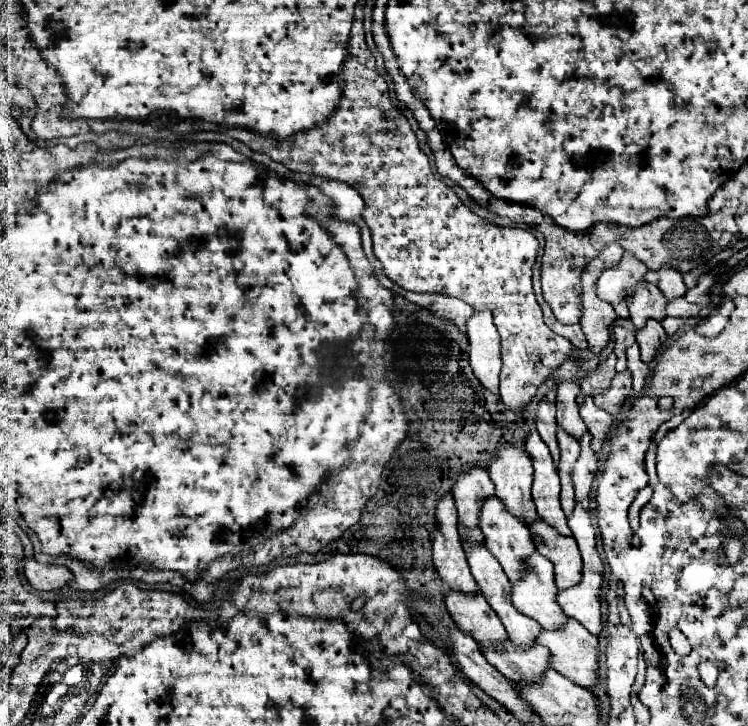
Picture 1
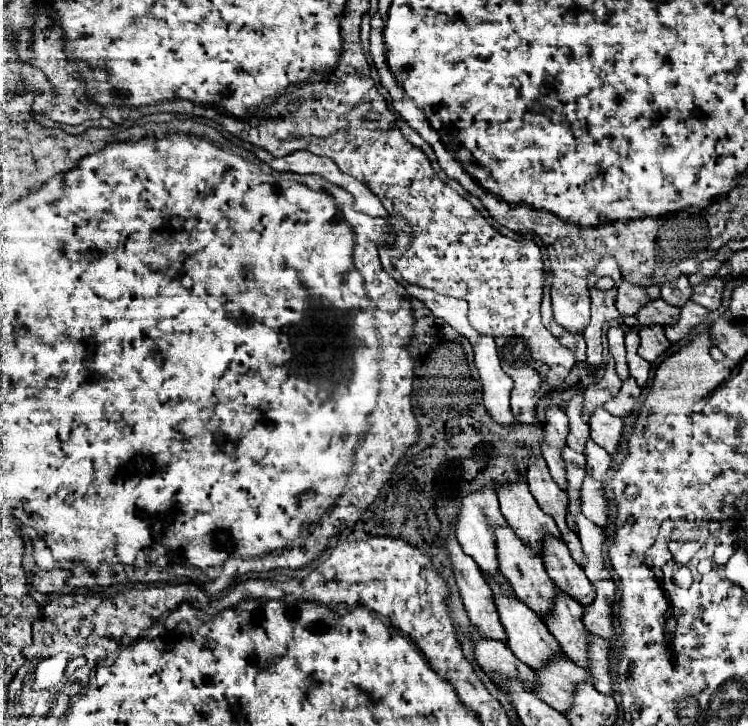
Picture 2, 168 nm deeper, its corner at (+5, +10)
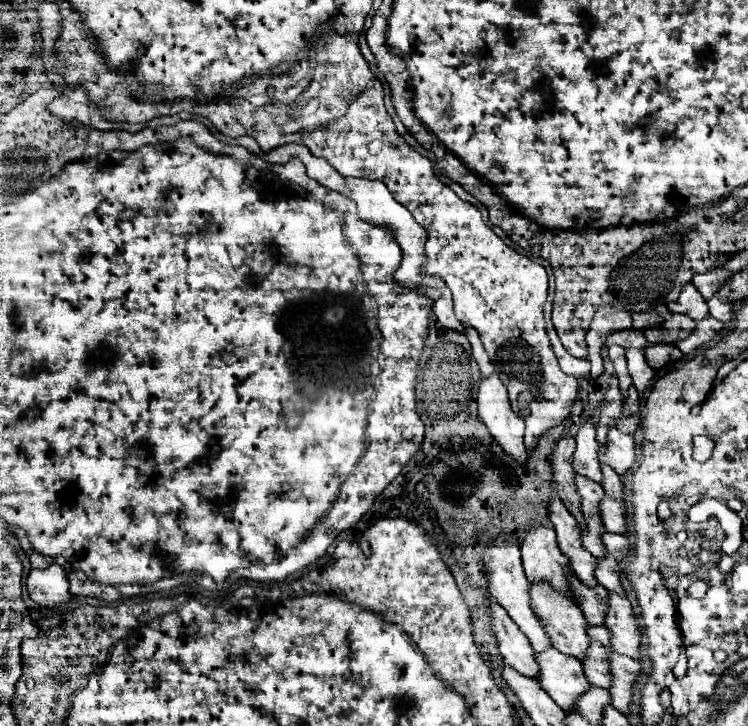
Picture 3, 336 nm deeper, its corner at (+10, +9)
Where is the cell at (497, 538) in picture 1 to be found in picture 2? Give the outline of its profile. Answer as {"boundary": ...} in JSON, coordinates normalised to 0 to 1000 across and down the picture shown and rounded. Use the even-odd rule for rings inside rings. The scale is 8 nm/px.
{"boundary":[[[666,723],[660,729],[660,740],[663,740],[668,789],[679,798],[687,817],[693,817],[693,822],[698,822],[698,828],[703,828],[703,833],[709,833],[709,839],[714,839],[719,847],[725,847],[725,839],[730,839],[730,833],[735,833],[735,806],[738,806],[735,795],[730,795],[730,787],[725,784],[725,767],[719,767],[719,762],[711,753],[706,753],[682,723]]]}

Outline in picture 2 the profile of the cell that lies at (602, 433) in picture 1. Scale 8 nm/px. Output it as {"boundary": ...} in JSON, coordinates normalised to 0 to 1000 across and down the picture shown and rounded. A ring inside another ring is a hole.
{"boundary":[[[797,561],[789,572],[789,602],[813,624],[824,621],[832,602],[832,588],[834,588],[834,580],[829,574],[816,572],[805,561]]]}

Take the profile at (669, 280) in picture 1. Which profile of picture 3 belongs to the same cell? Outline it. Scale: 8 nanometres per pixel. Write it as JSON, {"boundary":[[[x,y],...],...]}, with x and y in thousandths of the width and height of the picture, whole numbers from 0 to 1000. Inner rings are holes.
{"boundary":[[[916,391],[908,413],[897,416],[892,421],[894,421],[897,430],[902,430],[902,433],[918,433],[926,441],[940,441],[940,438],[948,435],[945,416],[943,416],[943,410],[934,405],[934,399],[926,391]]]}

